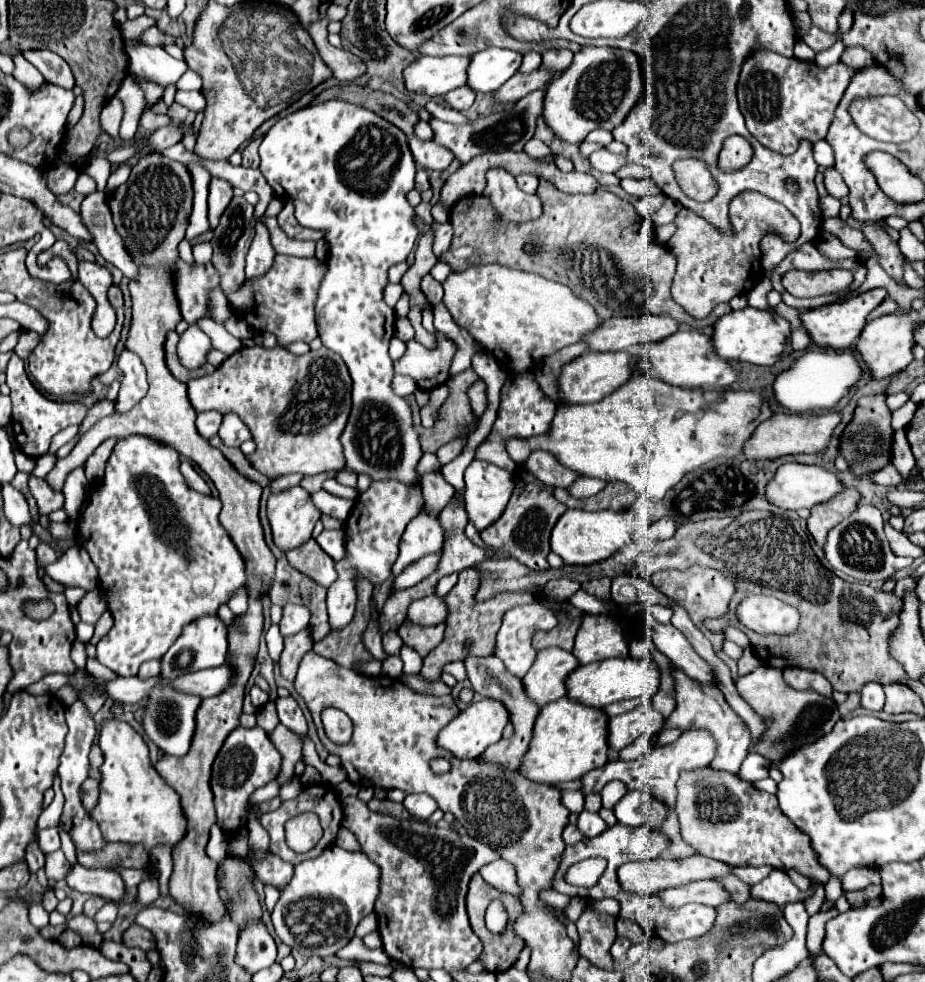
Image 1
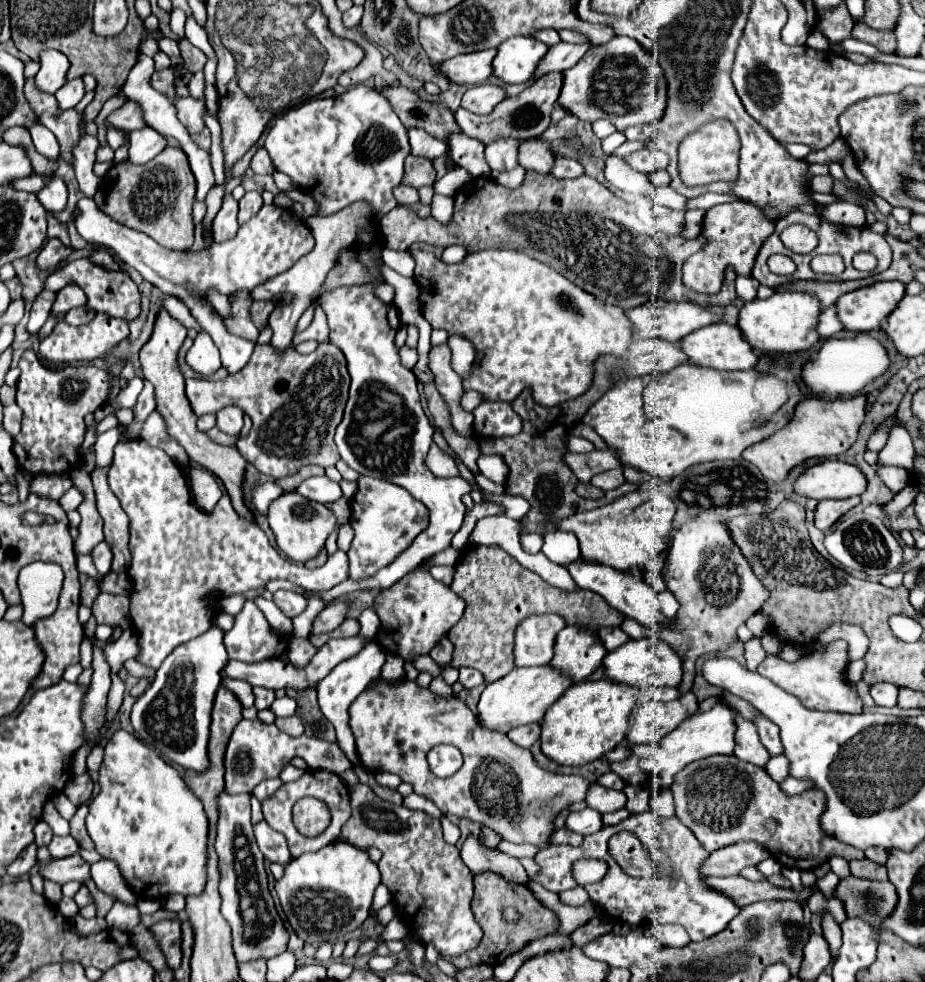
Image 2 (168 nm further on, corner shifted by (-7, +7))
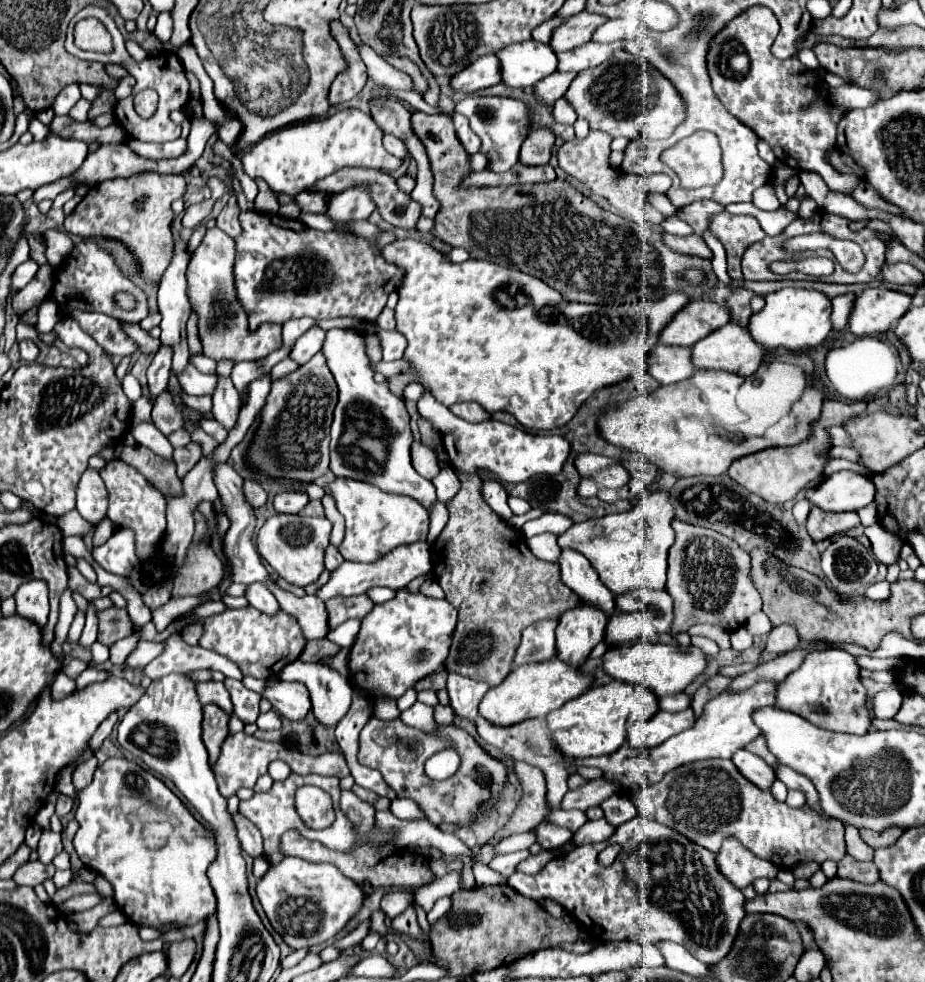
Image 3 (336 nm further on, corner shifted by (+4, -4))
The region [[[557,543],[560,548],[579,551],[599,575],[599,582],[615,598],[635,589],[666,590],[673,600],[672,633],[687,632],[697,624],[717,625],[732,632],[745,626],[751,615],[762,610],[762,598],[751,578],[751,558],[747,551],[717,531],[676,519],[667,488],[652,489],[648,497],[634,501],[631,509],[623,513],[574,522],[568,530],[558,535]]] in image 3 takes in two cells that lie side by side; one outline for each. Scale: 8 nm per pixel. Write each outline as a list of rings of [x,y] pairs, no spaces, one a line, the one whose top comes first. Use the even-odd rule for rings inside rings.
[[[655,488],[652,489],[652,493],[648,497],[634,501],[631,509],[623,513],[613,513],[604,517],[574,522],[568,530],[558,535],[557,543],[560,548],[579,551],[599,575],[599,582],[602,582],[603,586],[607,587],[607,590],[610,590],[615,598],[624,593],[635,591],[635,589],[664,591],[667,583],[668,551],[675,540],[675,531],[671,526],[674,518],[675,509],[670,501],[669,490]]]
[[[672,520],[674,544],[667,557],[665,590],[673,600],[672,633],[687,632],[697,624],[717,625],[732,632],[762,610],[762,598],[751,578],[751,558],[747,551],[717,531]]]

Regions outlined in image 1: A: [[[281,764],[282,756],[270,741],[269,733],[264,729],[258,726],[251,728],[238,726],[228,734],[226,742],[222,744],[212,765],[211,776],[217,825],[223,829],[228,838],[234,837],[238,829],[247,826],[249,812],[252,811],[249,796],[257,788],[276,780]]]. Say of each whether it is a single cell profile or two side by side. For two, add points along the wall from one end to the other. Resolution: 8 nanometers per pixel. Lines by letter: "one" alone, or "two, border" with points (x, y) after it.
A: one

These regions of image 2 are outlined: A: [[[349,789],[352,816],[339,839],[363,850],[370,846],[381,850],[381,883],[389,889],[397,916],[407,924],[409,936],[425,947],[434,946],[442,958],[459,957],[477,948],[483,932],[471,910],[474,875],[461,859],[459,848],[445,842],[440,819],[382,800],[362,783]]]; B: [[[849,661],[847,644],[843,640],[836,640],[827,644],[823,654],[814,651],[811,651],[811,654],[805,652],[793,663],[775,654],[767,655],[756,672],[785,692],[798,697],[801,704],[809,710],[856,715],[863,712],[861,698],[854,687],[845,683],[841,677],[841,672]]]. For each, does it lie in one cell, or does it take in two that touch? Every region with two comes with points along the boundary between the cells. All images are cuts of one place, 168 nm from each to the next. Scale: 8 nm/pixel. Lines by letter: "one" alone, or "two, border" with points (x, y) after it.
A: one
B: one

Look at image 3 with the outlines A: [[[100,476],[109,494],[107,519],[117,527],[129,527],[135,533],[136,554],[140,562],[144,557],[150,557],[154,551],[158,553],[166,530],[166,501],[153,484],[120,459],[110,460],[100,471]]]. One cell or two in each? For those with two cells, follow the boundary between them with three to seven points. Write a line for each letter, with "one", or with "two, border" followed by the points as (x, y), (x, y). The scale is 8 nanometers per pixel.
A: one

